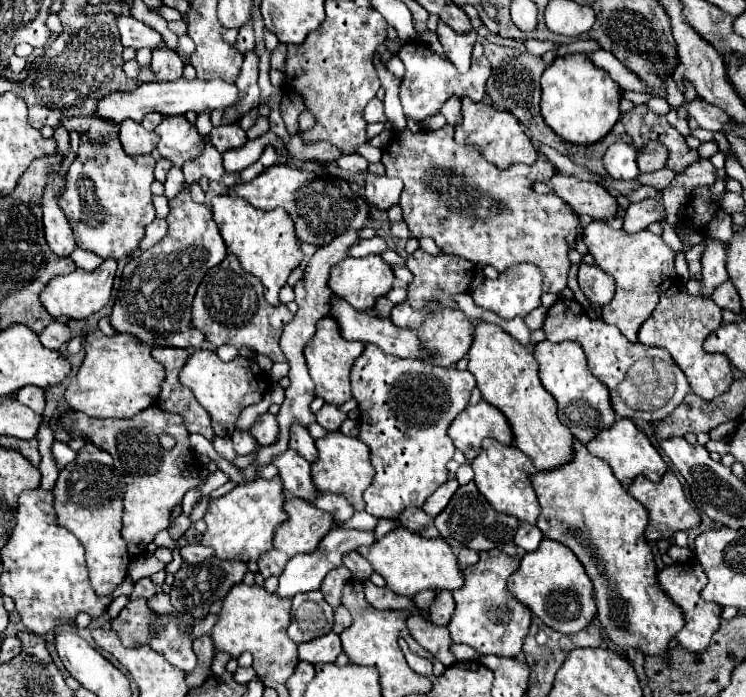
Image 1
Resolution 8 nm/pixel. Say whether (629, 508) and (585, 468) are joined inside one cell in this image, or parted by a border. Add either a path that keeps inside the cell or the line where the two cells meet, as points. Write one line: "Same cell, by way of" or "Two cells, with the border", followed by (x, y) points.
Same cell, by way of (606, 492)

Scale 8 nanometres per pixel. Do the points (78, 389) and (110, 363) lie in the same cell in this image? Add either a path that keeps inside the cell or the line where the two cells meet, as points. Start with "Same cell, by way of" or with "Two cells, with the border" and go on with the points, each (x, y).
Same cell, by way of (99, 384)

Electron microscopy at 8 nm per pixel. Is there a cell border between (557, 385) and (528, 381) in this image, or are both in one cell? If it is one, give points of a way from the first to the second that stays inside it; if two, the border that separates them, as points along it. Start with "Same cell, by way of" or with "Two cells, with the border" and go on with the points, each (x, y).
Two cells, with the border (532, 348), (534, 357), (539, 365), (540, 381), (546, 388), (546, 391), (549, 391), (557, 401), (558, 419), (570, 429), (575, 437)

